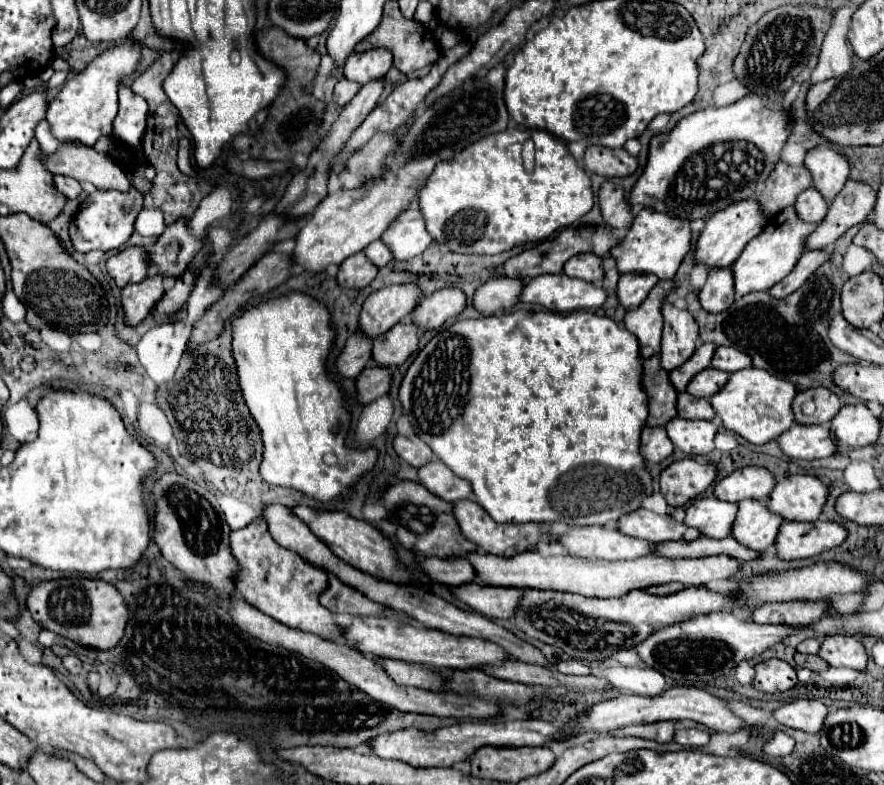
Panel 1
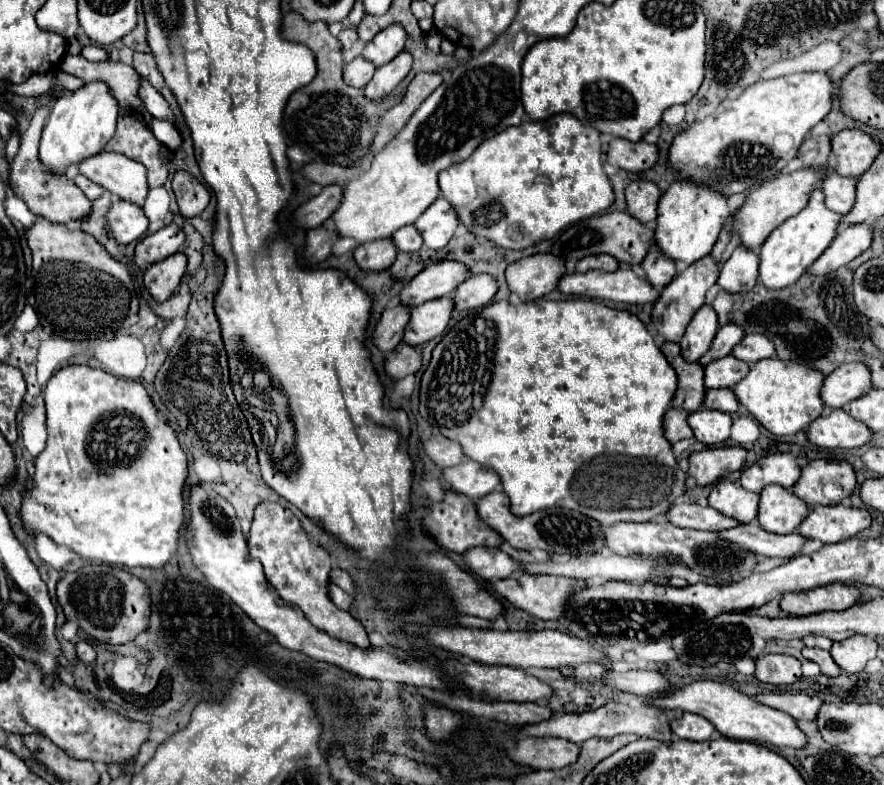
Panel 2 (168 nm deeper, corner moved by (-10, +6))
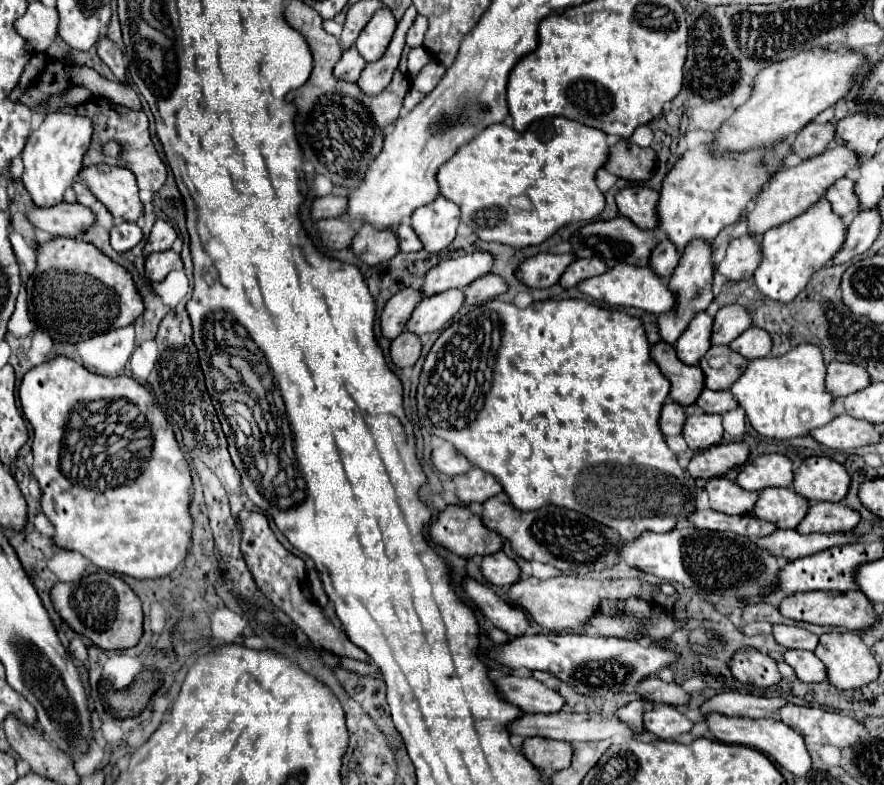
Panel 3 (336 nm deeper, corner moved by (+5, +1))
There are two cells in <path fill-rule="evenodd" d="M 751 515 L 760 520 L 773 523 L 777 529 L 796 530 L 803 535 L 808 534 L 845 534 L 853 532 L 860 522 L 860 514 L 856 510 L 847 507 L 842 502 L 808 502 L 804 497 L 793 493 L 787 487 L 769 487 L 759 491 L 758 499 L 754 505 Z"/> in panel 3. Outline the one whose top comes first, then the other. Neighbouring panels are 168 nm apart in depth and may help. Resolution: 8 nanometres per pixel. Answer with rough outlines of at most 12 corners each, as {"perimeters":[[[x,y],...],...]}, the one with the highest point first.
{"perimeters":[[[787,487],[759,491],[751,515],[795,530],[809,502]],[[809,502],[796,531],[853,532],[860,514],[842,502]]]}

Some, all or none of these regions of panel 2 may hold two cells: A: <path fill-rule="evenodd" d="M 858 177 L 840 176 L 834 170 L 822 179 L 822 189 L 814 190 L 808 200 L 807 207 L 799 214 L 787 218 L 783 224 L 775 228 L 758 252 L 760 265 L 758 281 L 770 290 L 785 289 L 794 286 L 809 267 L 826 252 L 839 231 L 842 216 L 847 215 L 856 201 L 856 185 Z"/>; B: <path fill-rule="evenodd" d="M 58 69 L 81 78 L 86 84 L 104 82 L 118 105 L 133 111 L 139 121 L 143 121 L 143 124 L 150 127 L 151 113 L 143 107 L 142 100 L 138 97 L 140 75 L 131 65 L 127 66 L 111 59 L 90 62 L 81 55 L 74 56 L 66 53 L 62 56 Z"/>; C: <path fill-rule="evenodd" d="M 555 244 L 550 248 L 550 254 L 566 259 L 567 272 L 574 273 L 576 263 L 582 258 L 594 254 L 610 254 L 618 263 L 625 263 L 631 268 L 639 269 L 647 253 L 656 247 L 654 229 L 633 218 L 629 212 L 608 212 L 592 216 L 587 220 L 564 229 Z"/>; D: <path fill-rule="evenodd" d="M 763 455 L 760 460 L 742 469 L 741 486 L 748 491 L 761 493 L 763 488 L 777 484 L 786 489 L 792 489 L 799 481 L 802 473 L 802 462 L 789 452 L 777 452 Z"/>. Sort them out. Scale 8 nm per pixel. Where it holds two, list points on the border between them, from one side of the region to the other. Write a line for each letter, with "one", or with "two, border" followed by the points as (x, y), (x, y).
A: two, border (822, 188), (824, 203), (841, 217)
B: one
C: one
D: one

